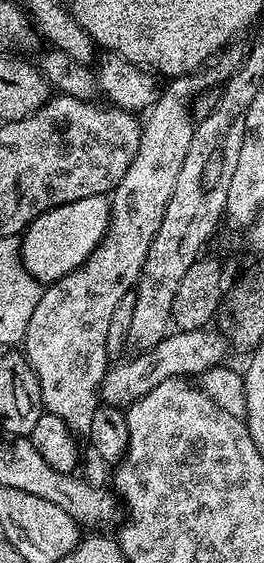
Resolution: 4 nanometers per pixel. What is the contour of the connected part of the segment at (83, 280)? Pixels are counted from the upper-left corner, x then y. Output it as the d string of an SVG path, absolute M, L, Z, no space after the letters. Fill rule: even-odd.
M227 48L217 55L218 70L210 70L211 68L203 68L195 70L192 74L181 74L179 78L169 79L165 83L164 89L159 93L156 104L145 111L144 121L141 123L142 135L140 136L140 148L136 152L136 156L132 160L132 164L128 166L128 172L124 172L124 180L120 180L120 184L112 192L110 198L110 227L106 230L106 236L102 239L101 246L97 246L92 252L92 256L84 265L73 270L68 276L60 279L58 282L51 282L43 289L40 296L40 302L36 307L36 312L32 315L32 320L28 323L26 336L24 339L24 353L30 362L30 367L36 372L36 376L40 380L40 388L42 389L42 405L45 413L52 416L60 416L60 420L64 420L64 424L68 424L68 428L75 436L86 436L92 426L93 413L96 412L100 405L100 391L102 389L102 381L106 375L108 367L111 365L112 359L106 350L108 344L108 324L111 323L112 312L115 311L116 304L123 299L124 294L133 291L138 284L138 278L142 274L144 268L144 260L148 256L148 250L152 248L152 240L156 236L156 232L160 232L160 222L164 220L164 212L168 208L168 200L172 200L172 188L176 188L176 176L180 176L180 168L184 168L184 156L188 156L188 144L192 144L192 132L195 128L192 107L194 105L194 97L200 92L204 92L210 86L218 86L219 83L225 84L230 77L238 71L242 65L244 57L243 51L234 50L235 48Z

